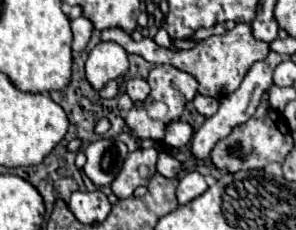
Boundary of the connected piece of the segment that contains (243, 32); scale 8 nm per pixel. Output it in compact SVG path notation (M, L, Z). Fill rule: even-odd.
M238 23L232 31L228 31L226 35L212 35L200 43L196 43L194 49L164 49L160 45L156 45L150 37L144 37L142 41L134 41L130 37L130 33L126 33L124 29L104 29L102 31L102 41L114 41L114 43L120 43L128 53L136 53L140 57L144 57L146 61L158 65L158 63L164 63L164 65L172 65L176 69L182 69L190 75L196 77L198 81L198 93L202 95L208 95L208 97L214 97L214 99L220 99L220 97L226 97L228 93L236 91L236 87L240 87L240 79L244 79L248 67L252 67L252 63L264 59L270 51L270 45L256 39L252 35L252 27L250 25L244 25L244 23Z

